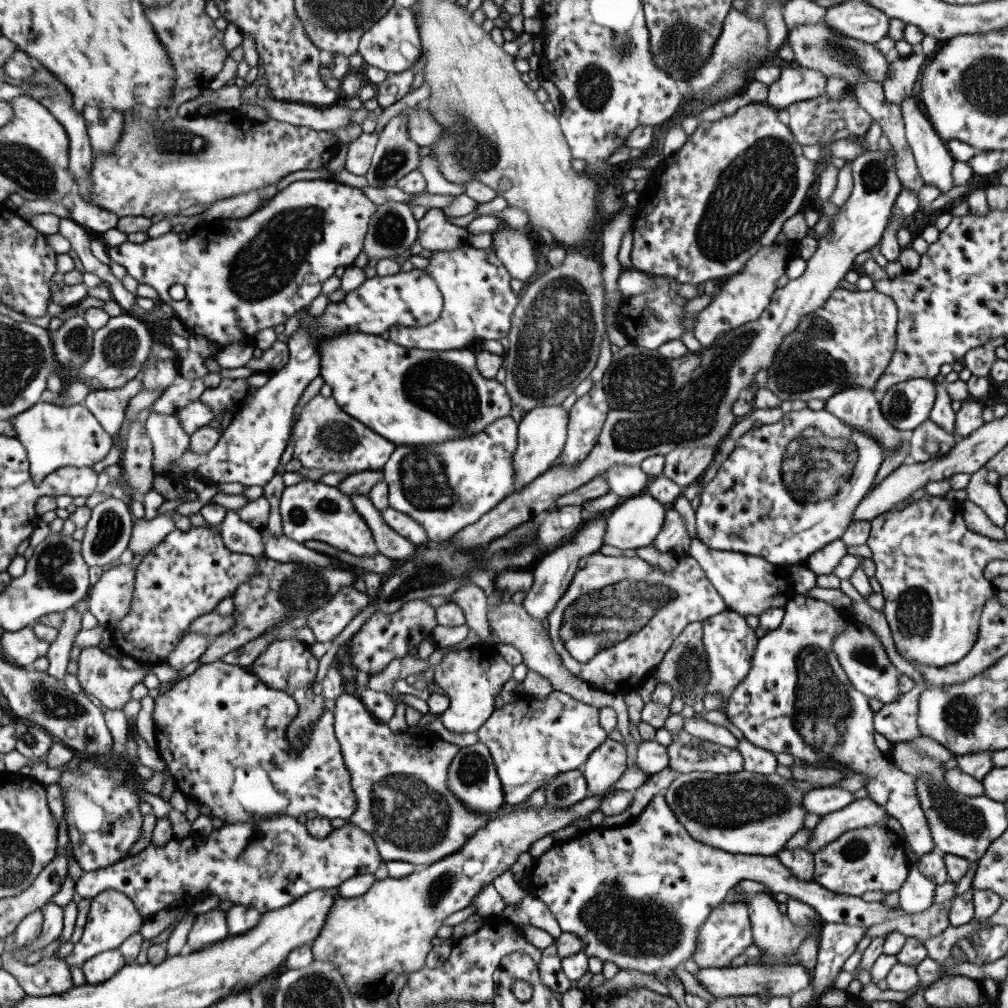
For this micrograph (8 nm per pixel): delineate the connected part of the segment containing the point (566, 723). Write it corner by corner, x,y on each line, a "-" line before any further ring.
551,691
543,700
533,699
527,694
519,695
513,702
504,702
501,709
495,709
491,716
476,730
478,741
487,746
491,755
503,793
503,803
519,804
542,784
558,774
575,770
601,744
607,733
599,726
598,709
583,704
567,694

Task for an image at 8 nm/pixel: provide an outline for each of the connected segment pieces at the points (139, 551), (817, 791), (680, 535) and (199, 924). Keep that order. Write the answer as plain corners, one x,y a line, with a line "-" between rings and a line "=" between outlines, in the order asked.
176,509
170,510
170,511
166,511
166,512
162,513
162,514
159,514
159,515
155,515
152,519
149,519
149,520
145,520
143,517
139,518
139,519
135,519
135,521
132,523
132,529
130,530
130,537
129,537
129,541
128,541
129,550
131,550
133,555
147,555
147,553
151,553
151,551
153,551
153,549
155,549
155,546
157,546
157,544
159,544
159,542
161,542
161,540
163,538
165,538
165,535
168,532
171,532
171,530
174,529
174,522
172,521
172,518
171,518
171,515
170,515
171,511
176,511
=
819,786
803,793
801,806
809,814
823,816
852,803
854,799
852,794
853,792
848,790
=
667,507
662,529
655,535
651,546
661,553
677,559
686,553
690,538
685,534
683,519
671,507
=
211,909
210,911
195,914
191,928
186,936
186,951
196,951
207,942
218,942
227,938
226,911

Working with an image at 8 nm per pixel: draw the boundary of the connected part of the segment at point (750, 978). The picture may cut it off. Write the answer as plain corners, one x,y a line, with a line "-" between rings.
785,963
784,965
741,965
736,967
704,968
697,971
694,977
698,980
702,988
712,994
717,999
727,997
741,997
748,995
761,996
790,996
794,992
803,990
811,976
809,971
801,963

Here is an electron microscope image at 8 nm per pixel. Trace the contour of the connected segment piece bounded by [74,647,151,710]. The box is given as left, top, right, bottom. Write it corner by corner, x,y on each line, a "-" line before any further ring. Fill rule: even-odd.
84,647
79,651
76,659
77,670
74,674
79,681
79,686
85,694
92,698
96,703
109,710
121,710
126,702
129,702
129,691
143,681
144,677
150,672
151,665
145,664
144,668
137,670
125,670
117,659
111,658
99,647

